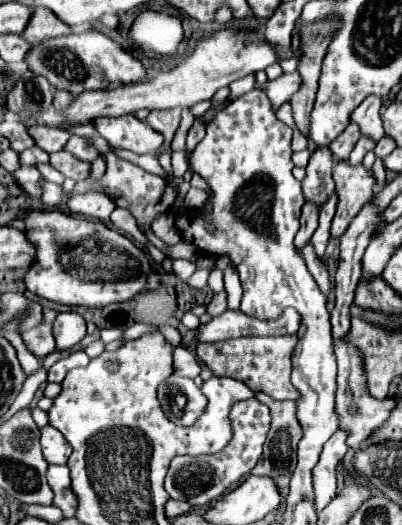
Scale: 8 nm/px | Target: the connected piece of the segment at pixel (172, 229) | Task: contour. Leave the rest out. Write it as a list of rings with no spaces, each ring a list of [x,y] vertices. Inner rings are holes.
[[[168,213],[168,215],[160,215],[160,217],[154,221],[152,231],[154,231],[154,235],[156,235],[158,239],[162,239],[168,247],[180,243],[180,231],[178,231],[176,225],[174,225],[174,217],[172,217],[172,213]]]

